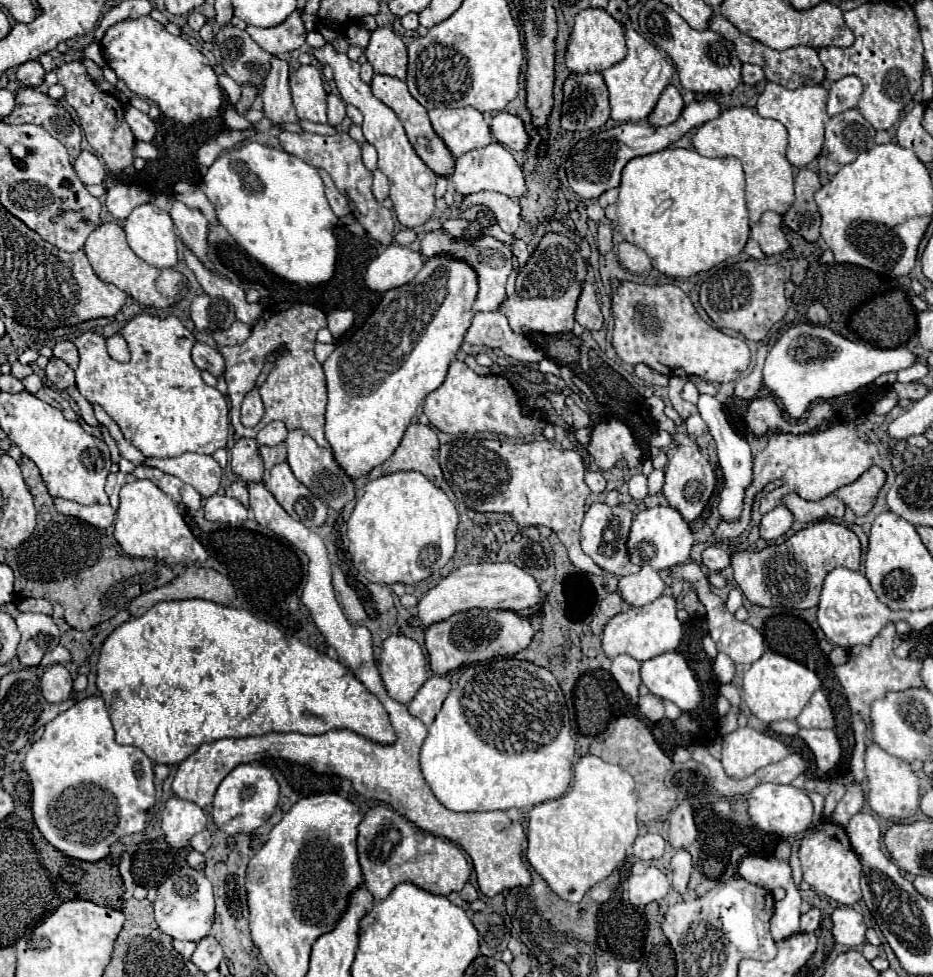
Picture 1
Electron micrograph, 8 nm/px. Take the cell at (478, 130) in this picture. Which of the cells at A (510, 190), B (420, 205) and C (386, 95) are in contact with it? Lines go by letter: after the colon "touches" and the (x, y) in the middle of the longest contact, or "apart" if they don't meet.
A: touches (474, 149)
B: apart
C: touches (438, 135)

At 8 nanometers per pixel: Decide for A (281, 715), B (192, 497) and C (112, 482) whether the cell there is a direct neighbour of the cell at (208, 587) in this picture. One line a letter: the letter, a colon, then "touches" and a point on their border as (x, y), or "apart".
A: touches (180, 599)
B: apart
C: apart

